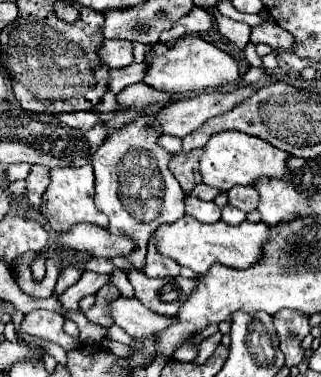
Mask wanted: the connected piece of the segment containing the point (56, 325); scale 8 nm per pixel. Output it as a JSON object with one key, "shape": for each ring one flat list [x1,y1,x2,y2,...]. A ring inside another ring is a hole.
{"shape":[[32,311,24,317,24,321,20,323,20,329,22,333,28,333,28,335,36,335,36,337,42,337,42,339,48,339,52,343,58,343,62,349,74,349,78,347,78,341,72,339,70,335,66,335,62,331,64,327,64,317,56,311]]}

